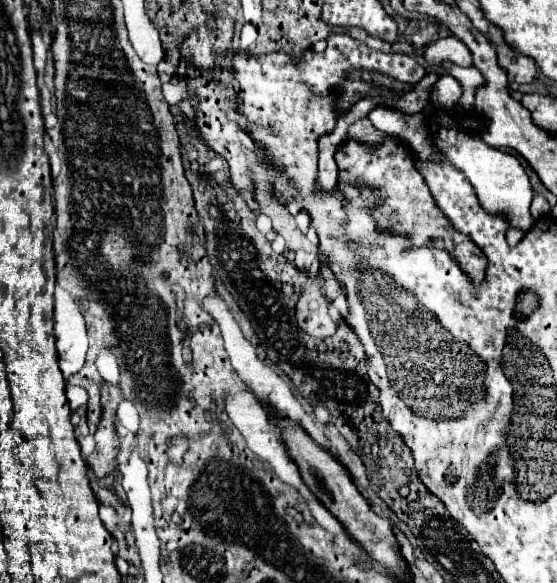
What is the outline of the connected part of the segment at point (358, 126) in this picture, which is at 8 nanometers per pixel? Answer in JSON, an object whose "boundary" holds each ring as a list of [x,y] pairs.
{"boundary":[[[360,120],[360,122],[356,122],[356,124],[350,126],[350,130],[346,134],[346,140],[358,140],[358,142],[374,146],[374,144],[380,144],[384,140],[384,134],[378,132],[370,124],[370,120]]]}

